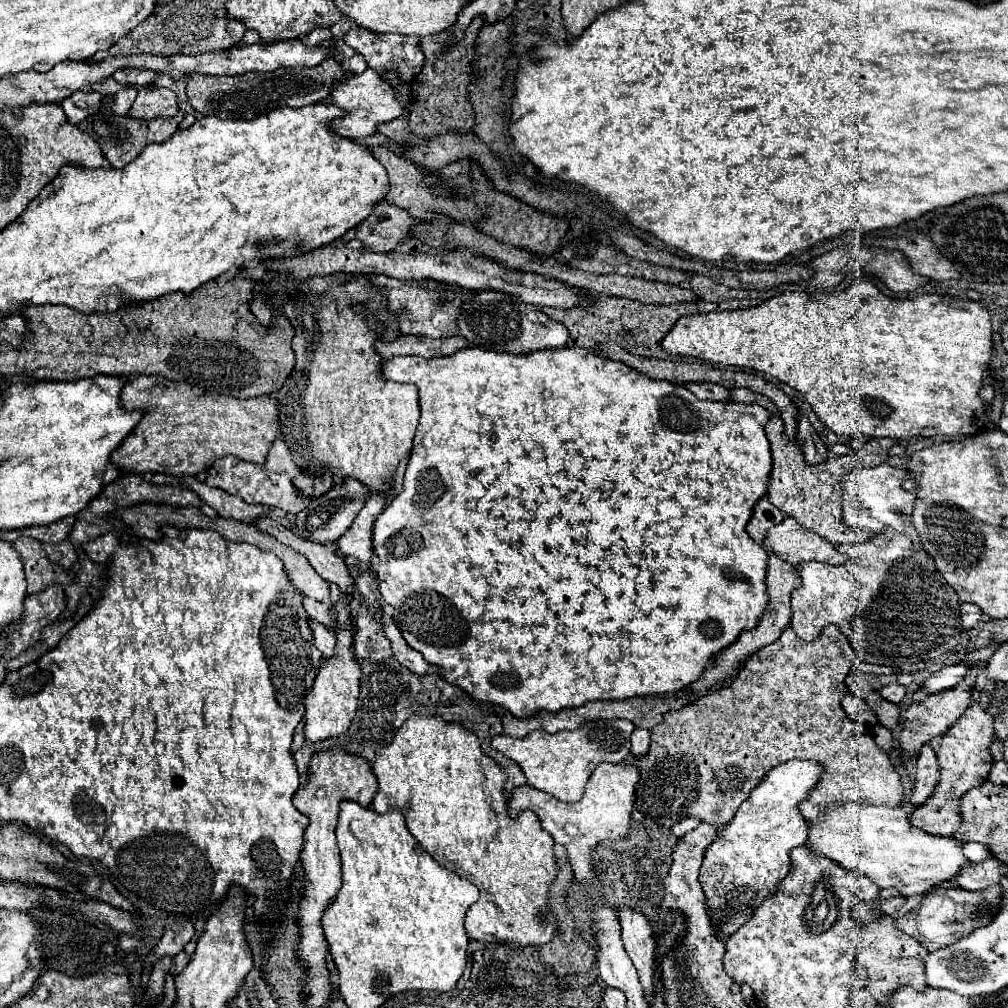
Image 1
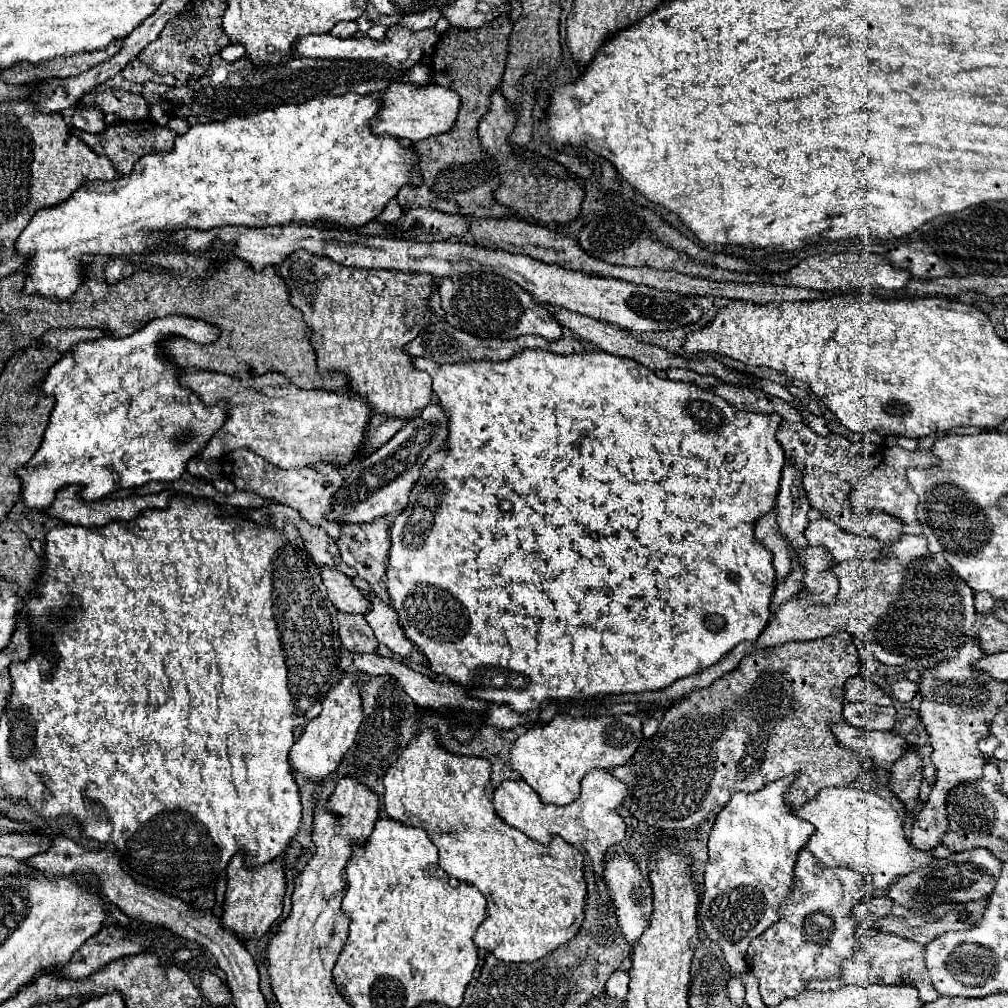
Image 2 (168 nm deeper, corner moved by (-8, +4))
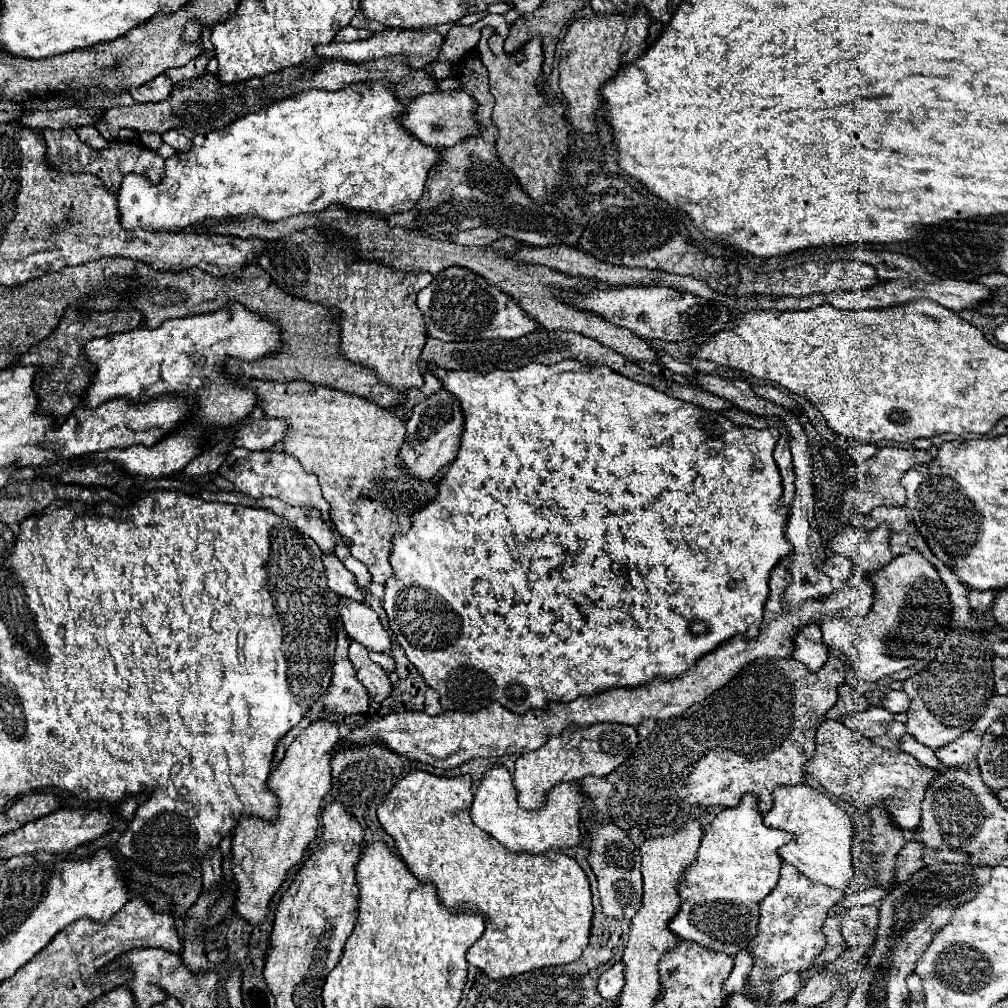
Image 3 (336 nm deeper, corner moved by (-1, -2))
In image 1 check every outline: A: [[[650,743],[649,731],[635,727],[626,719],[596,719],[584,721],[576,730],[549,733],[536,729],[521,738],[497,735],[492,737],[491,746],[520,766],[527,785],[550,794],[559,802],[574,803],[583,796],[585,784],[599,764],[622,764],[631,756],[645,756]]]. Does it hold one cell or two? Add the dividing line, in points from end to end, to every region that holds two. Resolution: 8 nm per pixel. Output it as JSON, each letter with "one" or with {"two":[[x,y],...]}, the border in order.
{"A":{"two":[[635,727],[630,734],[631,755]]}}

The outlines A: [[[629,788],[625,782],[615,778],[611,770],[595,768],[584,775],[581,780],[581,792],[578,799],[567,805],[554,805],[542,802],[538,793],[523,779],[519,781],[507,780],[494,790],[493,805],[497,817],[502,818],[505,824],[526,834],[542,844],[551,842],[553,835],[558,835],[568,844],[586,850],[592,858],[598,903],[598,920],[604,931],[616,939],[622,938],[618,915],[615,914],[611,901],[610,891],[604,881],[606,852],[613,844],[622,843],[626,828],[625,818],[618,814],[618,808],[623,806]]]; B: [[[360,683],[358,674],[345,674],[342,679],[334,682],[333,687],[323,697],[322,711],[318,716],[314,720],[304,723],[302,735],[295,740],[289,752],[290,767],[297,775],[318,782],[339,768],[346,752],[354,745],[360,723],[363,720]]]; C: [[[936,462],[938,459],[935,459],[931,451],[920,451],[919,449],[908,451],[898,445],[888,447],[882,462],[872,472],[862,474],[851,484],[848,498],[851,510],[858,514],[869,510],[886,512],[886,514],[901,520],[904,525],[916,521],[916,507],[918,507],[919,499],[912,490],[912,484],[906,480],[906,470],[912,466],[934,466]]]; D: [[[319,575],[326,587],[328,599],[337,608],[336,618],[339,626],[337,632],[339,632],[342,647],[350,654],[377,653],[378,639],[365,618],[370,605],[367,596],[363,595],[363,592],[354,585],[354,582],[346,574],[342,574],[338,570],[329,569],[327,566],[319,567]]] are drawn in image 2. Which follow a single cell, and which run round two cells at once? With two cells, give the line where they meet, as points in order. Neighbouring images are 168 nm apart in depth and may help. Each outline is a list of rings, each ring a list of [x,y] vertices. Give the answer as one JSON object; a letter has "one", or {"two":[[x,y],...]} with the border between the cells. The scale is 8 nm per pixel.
{"A":"one","B":"one","C":"one","D":{"two":[[337,610],[362,613],[364,615]]}}

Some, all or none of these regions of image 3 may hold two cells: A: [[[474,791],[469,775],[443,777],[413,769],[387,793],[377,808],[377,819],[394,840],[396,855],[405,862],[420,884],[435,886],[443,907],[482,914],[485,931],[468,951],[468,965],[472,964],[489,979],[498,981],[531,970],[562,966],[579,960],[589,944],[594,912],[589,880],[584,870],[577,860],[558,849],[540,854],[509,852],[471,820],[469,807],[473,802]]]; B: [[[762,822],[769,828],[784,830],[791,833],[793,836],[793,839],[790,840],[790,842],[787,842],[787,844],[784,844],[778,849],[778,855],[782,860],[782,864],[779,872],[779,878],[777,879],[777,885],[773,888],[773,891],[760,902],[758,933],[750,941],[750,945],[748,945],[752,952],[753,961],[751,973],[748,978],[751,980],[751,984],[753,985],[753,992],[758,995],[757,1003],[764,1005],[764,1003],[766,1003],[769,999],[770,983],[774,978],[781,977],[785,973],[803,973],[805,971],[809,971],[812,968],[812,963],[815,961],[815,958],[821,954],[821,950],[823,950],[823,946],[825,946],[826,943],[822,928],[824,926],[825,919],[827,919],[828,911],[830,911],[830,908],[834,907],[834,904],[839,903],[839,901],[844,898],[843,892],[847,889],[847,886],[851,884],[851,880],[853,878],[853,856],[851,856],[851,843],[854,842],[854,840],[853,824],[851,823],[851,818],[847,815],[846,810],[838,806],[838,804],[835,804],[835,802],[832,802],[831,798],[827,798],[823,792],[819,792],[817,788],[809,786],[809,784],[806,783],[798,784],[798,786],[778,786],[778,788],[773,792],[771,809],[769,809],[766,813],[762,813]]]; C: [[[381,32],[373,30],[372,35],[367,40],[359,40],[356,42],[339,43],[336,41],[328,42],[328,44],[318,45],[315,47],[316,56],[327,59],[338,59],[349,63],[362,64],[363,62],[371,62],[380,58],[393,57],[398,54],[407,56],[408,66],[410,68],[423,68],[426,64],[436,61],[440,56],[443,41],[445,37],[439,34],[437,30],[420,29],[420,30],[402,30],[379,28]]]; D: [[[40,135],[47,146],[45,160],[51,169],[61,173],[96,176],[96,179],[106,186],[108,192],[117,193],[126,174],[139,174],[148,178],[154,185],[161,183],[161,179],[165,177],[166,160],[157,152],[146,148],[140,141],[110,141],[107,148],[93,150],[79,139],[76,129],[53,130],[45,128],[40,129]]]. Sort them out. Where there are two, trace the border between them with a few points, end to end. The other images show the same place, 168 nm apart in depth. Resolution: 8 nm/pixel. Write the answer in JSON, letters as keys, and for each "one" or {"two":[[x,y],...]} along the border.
{"A":"one","B":{"two":[[782,863],[790,863],[809,878],[843,891]]},"C":"one","D":"one"}

